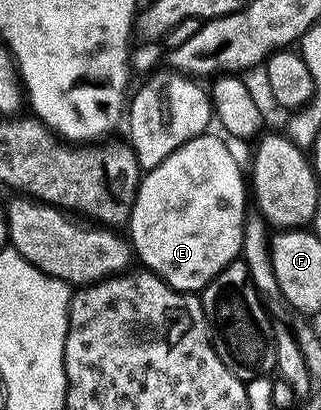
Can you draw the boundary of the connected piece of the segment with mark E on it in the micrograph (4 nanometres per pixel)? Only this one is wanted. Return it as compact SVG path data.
M207 131L196 139L188 139L188 143L172 151L164 163L143 176L128 222L128 241L137 260L142 260L149 272L182 293L198 293L205 289L228 263L239 260L242 251L244 223L248 216L248 181L233 151L212 134Z

